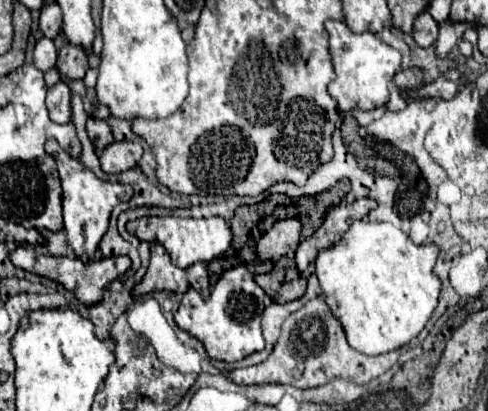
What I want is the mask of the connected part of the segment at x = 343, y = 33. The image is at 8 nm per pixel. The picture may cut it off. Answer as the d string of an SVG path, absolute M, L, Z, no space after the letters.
M328 21L326 31L330 35L330 55L332 55L334 73L336 73L336 79L328 85L328 93L336 99L338 111L354 111L354 109L370 111L370 109L376 109L380 105L386 105L388 103L388 85L390 85L390 81L394 79L398 69L406 70L402 69L402 61L400 66L400 55L402 58L402 53L394 45L388 43L390 35L408 45L408 51L410 51L409 69L412 68L412 50L413 45L416 44L411 34L403 33L392 27L384 28L378 34L379 37L376 37L374 33L356 35L348 29L348 25L344 21Z

